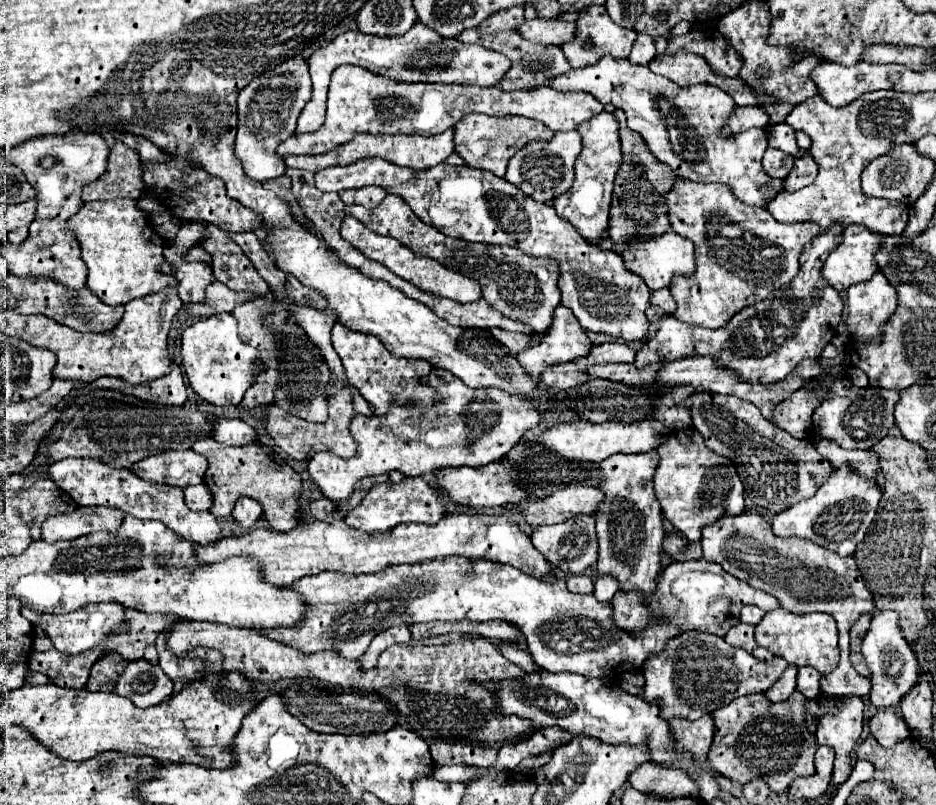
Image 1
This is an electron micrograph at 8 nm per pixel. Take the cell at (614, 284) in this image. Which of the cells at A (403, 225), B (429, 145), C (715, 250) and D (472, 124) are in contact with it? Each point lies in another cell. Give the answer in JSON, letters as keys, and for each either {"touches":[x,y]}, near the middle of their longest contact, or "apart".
{"A":{"touches":[481,242]},"B":{"touches":[384,159]},"C":"apart","D":{"touches":[485,170]}}

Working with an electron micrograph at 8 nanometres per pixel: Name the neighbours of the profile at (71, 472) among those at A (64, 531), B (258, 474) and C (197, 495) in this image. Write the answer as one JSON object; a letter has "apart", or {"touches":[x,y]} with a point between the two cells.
{"A":{"touches":[104,506]},"B":{"touches":[214,515]},"C":{"touches":[188,506]}}

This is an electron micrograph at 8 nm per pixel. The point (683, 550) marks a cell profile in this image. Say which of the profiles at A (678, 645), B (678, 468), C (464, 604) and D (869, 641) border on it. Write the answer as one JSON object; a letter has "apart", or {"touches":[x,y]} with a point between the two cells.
{"A":"apart","B":{"touches":[686,538]},"C":{"touches":[688,560]},"D":"apart"}

